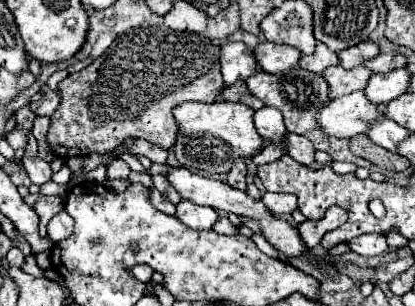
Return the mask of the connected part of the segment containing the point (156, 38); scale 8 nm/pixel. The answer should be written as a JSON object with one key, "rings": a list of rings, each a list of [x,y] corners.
{"rings":[[[146,27],[136,29],[134,33],[120,35],[94,63],[78,73],[70,73],[60,83],[62,101],[54,115],[50,117],[48,143],[58,157],[76,157],[90,153],[106,153],[116,149],[126,137],[140,137],[150,143],[170,149],[178,137],[178,123],[172,115],[172,109],[184,101],[202,101],[214,103],[224,91],[226,83],[220,73],[220,47],[214,45],[208,37],[196,33],[182,33],[170,27]]]}

